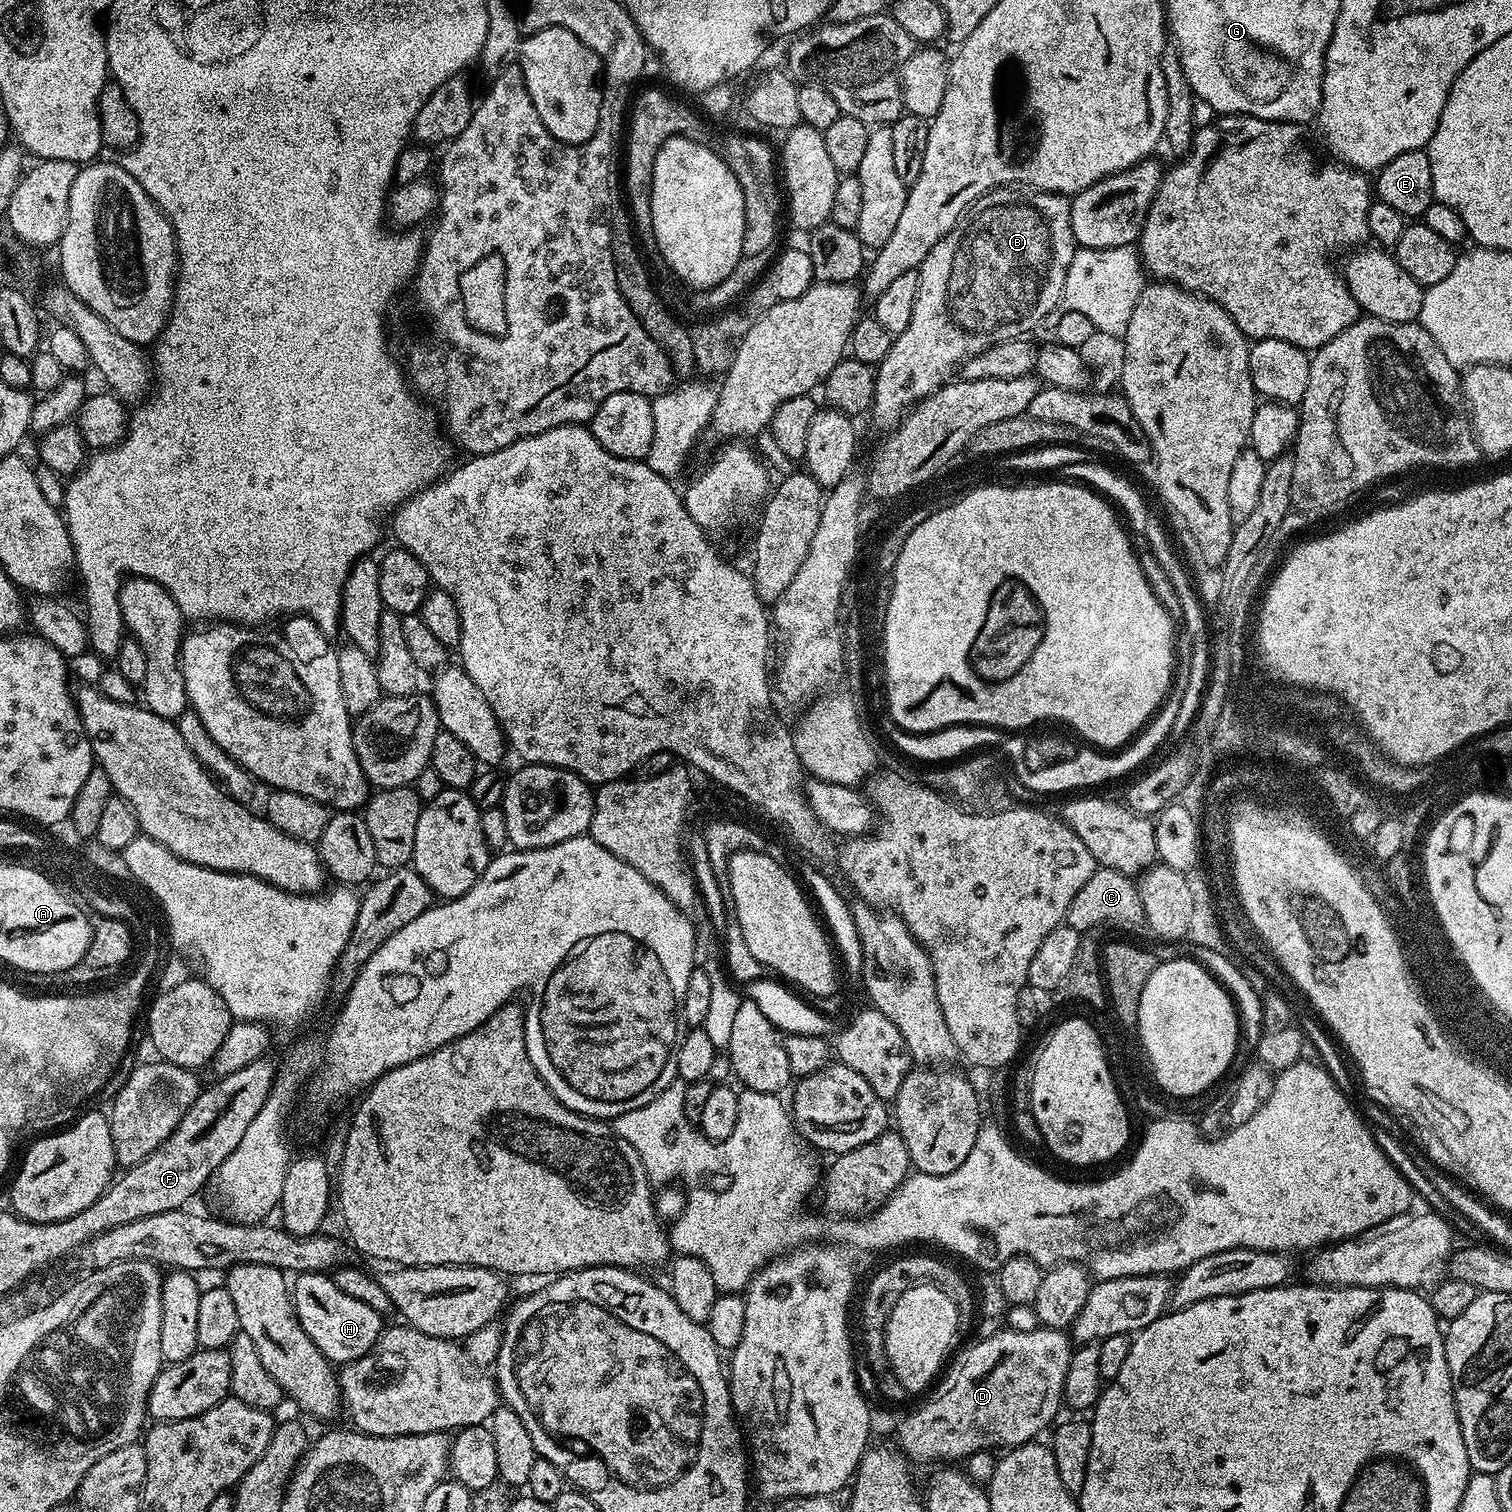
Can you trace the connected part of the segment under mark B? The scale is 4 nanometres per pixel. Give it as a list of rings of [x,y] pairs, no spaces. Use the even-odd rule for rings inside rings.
[[[1005,186],[994,188],[991,192],[986,193],[986,195],[979,196],[964,211],[958,223],[938,241],[934,246],[934,250],[930,250],[930,254],[926,254],[926,258],[919,266],[920,285],[918,286],[918,298],[914,298],[914,314],[910,317],[910,326],[906,326],[906,330],[902,330],[902,334],[893,339],[890,346],[890,354],[886,354],[886,358],[875,369],[876,389],[874,390],[874,398],[872,399],[870,409],[870,417],[872,416],[873,422],[878,427],[884,428],[883,430],[891,429],[905,413],[906,407],[904,408],[904,404],[908,404],[907,406],[915,405],[917,402],[923,400],[925,396],[930,396],[939,388],[944,387],[946,381],[949,379],[948,368],[953,367],[952,369],[955,369],[957,365],[968,360],[974,354],[978,354],[983,348],[989,348],[998,342],[1006,342],[1007,340],[1023,337],[1025,334],[1028,334],[1024,332],[1038,327],[1048,315],[1051,317],[1061,307],[1067,269],[1077,249],[1078,245],[1072,239],[1070,200],[1067,195],[1029,190],[1024,186]]]

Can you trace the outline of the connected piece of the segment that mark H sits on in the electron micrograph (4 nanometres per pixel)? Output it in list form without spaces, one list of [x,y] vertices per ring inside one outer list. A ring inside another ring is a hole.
[[[301,1272],[295,1280],[290,1291],[298,1322],[302,1330],[310,1334],[310,1342],[314,1342],[314,1346],[318,1346],[318,1350],[322,1350],[322,1354],[333,1365],[351,1364],[365,1356],[380,1341],[380,1333],[386,1327],[385,1317],[366,1306],[366,1302],[358,1302],[358,1298],[342,1294],[331,1275],[323,1272]]]

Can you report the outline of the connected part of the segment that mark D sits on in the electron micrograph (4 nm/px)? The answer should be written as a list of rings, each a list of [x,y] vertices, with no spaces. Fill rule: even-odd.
[[[1043,1326],[1036,1327],[1033,1332],[1001,1330],[975,1342],[977,1344],[955,1353],[956,1361],[954,1356],[931,1389],[932,1397],[901,1422],[898,1448],[909,1461],[956,1462],[959,1456],[961,1459],[975,1452],[996,1450],[999,1444],[1004,1444],[1005,1449],[1015,1448],[1017,1444],[1035,1441],[1039,1437],[1036,1435],[1057,1419],[1056,1411],[1062,1408],[1066,1370],[1074,1351],[1073,1341],[1067,1331]]]

